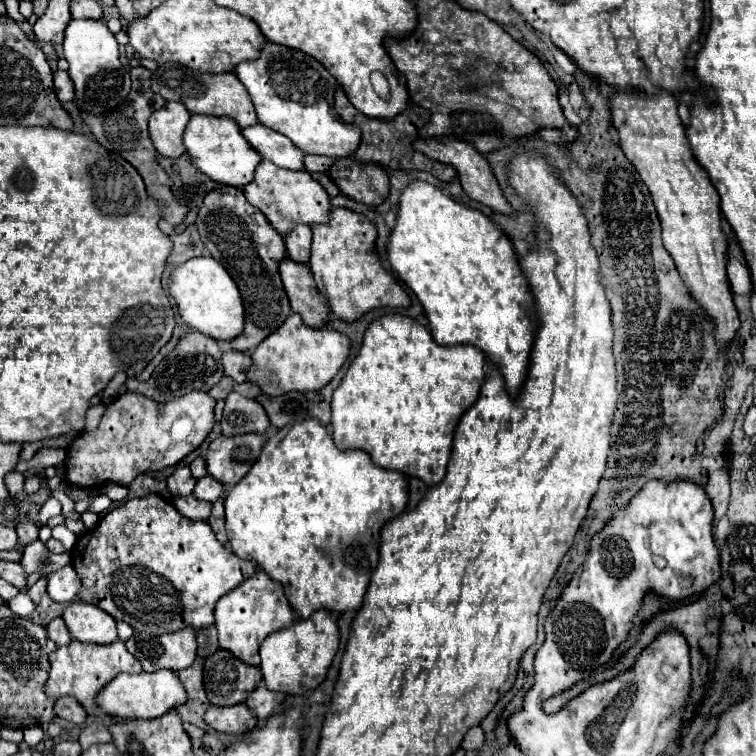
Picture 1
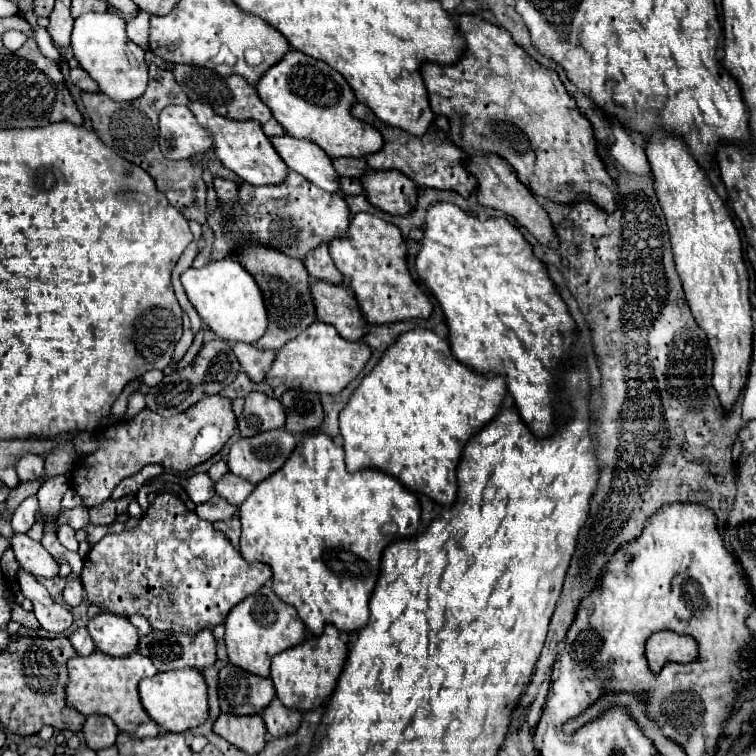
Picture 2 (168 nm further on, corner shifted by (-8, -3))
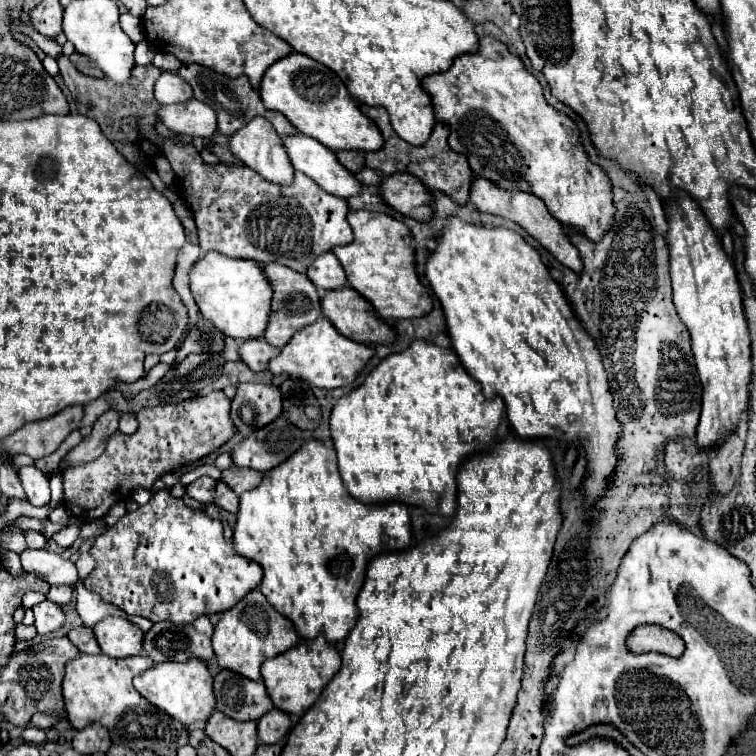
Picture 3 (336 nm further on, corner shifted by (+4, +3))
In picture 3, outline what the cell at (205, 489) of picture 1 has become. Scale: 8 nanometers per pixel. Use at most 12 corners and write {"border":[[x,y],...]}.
{"border":[[230,466],[222,478],[238,496],[260,484],[262,474],[252,468]]}

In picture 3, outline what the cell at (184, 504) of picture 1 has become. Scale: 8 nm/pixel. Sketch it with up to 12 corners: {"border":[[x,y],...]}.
{"border":[[224,482],[214,490],[214,504],[238,510],[238,496]]}

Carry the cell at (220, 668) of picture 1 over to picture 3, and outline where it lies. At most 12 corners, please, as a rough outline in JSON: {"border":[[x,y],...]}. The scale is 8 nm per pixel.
{"border":[[214,676],[216,710],[258,720],[274,708],[264,682]]}

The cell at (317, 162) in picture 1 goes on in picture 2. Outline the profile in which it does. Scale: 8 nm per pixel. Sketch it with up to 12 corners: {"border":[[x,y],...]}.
{"border":[[336,158],[336,172],[346,178],[362,178],[368,172],[364,158]]}

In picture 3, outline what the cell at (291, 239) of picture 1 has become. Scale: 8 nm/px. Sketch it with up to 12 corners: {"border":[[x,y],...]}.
{"border":[[332,252],[316,256],[306,276],[320,290],[348,284]]}

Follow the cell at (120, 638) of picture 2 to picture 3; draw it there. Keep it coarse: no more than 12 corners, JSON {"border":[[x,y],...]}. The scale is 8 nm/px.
{"border":[[108,616],[92,630],[106,656],[142,650],[144,634],[126,618]]}

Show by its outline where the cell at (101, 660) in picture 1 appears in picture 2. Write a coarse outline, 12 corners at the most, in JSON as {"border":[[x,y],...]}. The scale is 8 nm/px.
{"border":[[102,652],[68,662],[68,706],[132,738],[160,736],[138,682],[150,658]]}

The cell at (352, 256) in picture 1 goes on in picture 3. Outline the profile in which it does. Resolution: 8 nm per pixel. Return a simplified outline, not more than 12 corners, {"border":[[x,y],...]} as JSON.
{"border":[[348,212],[332,250],[348,284],[386,322],[428,314],[410,230]]}

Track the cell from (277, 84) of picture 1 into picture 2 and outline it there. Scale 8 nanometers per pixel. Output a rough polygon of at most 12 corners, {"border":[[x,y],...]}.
{"border":[[290,50],[256,90],[290,136],[330,158],[384,144],[352,116],[354,92],[322,60]]}

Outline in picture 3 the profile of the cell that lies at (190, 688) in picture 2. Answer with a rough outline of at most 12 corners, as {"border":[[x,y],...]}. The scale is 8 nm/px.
{"border":[[202,660],[162,662],[134,688],[186,728],[216,708]]}

